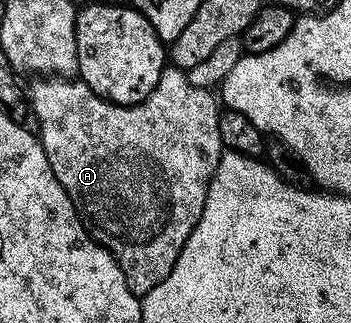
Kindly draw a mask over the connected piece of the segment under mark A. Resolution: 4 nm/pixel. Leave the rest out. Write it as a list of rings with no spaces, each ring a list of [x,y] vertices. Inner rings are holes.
[[[173,67],[162,70],[160,83],[156,83],[152,95],[148,95],[148,99],[144,99],[139,105],[113,105],[111,101],[105,101],[100,95],[96,95],[96,91],[92,91],[80,79],[38,77],[31,81],[34,82],[30,87],[27,86],[26,97],[32,117],[38,120],[36,136],[44,147],[44,155],[48,155],[48,167],[52,167],[52,175],[56,175],[56,179],[60,179],[60,187],[64,187],[64,191],[68,191],[78,212],[78,218],[81,219],[82,226],[86,228],[87,233],[114,256],[120,271],[124,271],[124,279],[128,279],[130,290],[139,299],[145,297],[148,291],[152,291],[152,287],[156,287],[160,283],[164,283],[164,279],[168,279],[172,267],[176,267],[176,259],[180,259],[180,251],[184,247],[184,243],[188,243],[188,235],[192,235],[192,231],[204,211],[204,203],[210,190],[210,180],[224,152],[224,146],[220,139],[220,119],[218,118],[219,98],[211,90],[193,85],[183,70]]]

